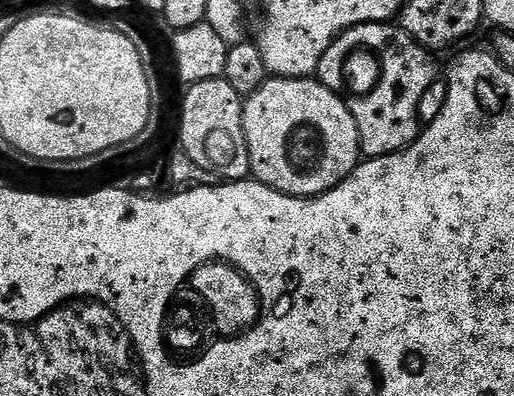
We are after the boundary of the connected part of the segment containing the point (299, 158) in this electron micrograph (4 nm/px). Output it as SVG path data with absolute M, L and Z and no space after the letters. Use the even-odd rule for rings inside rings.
M269 77L264 80L264 84L256 90L253 95L244 99L244 132L246 133L246 145L250 153L250 165L252 175L259 182L265 183L267 187L282 192L284 195L299 195L301 197L315 197L325 195L330 189L334 189L344 178L352 172L356 164L361 162L362 152L360 149L360 134L356 118L352 115L351 106L347 102L340 100L341 96L337 92L331 91L329 87L323 87L315 78L306 79L281 79L279 77Z

